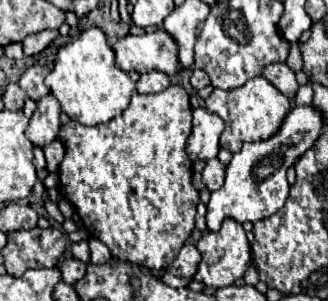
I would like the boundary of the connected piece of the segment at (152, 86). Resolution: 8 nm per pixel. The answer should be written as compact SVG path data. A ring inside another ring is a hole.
M152 70L140 76L140 80L136 82L136 90L140 94L154 94L154 92L162 92L170 86L170 78L164 72Z

